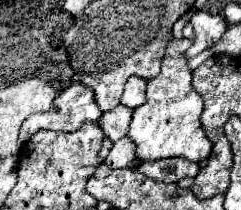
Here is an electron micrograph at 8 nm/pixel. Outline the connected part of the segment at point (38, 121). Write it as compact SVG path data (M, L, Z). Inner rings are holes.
M72 84L54 100L52 108L44 114L32 114L20 130L20 142L24 144L38 130L60 130L74 132L82 122L98 122L102 110L94 102L92 90L82 84Z

